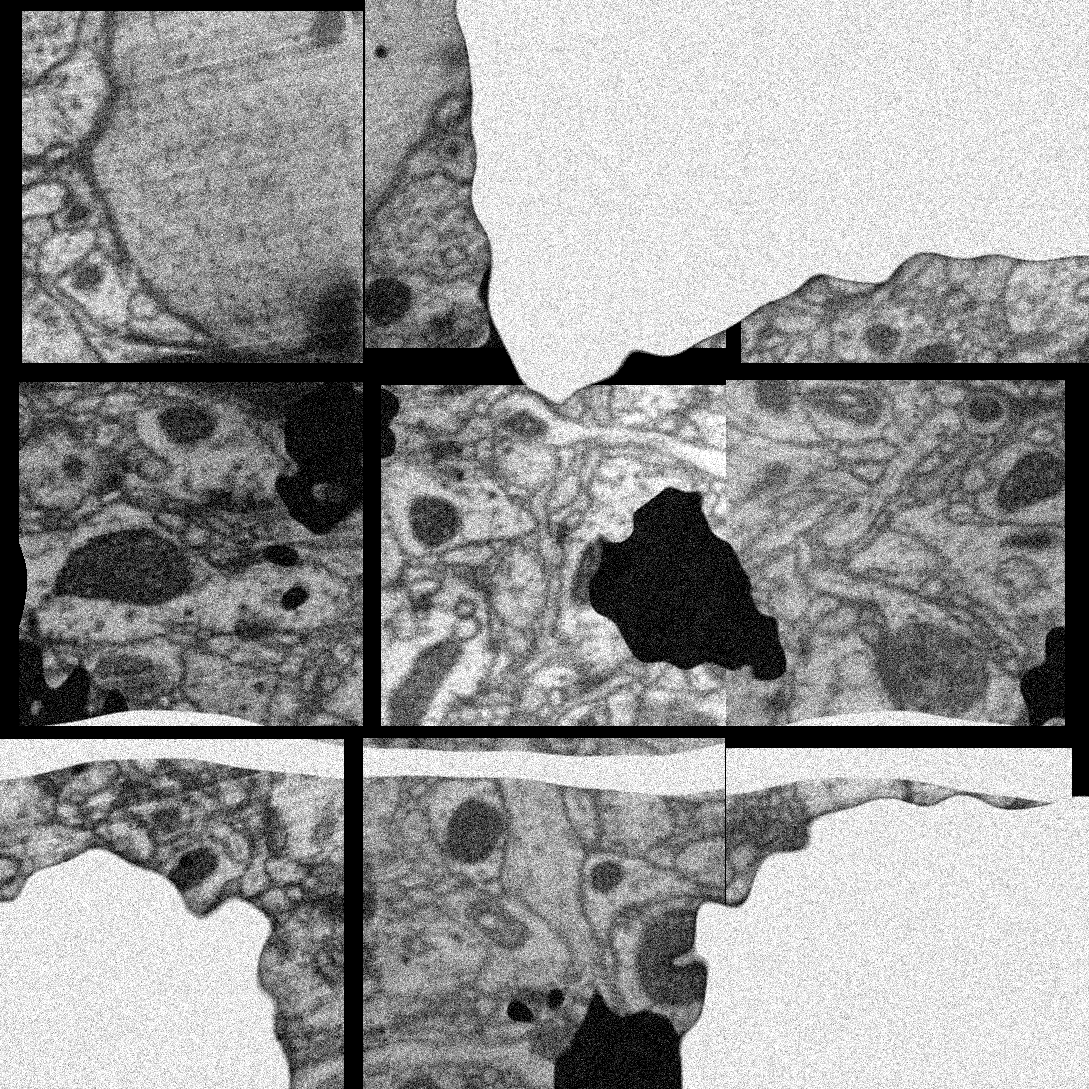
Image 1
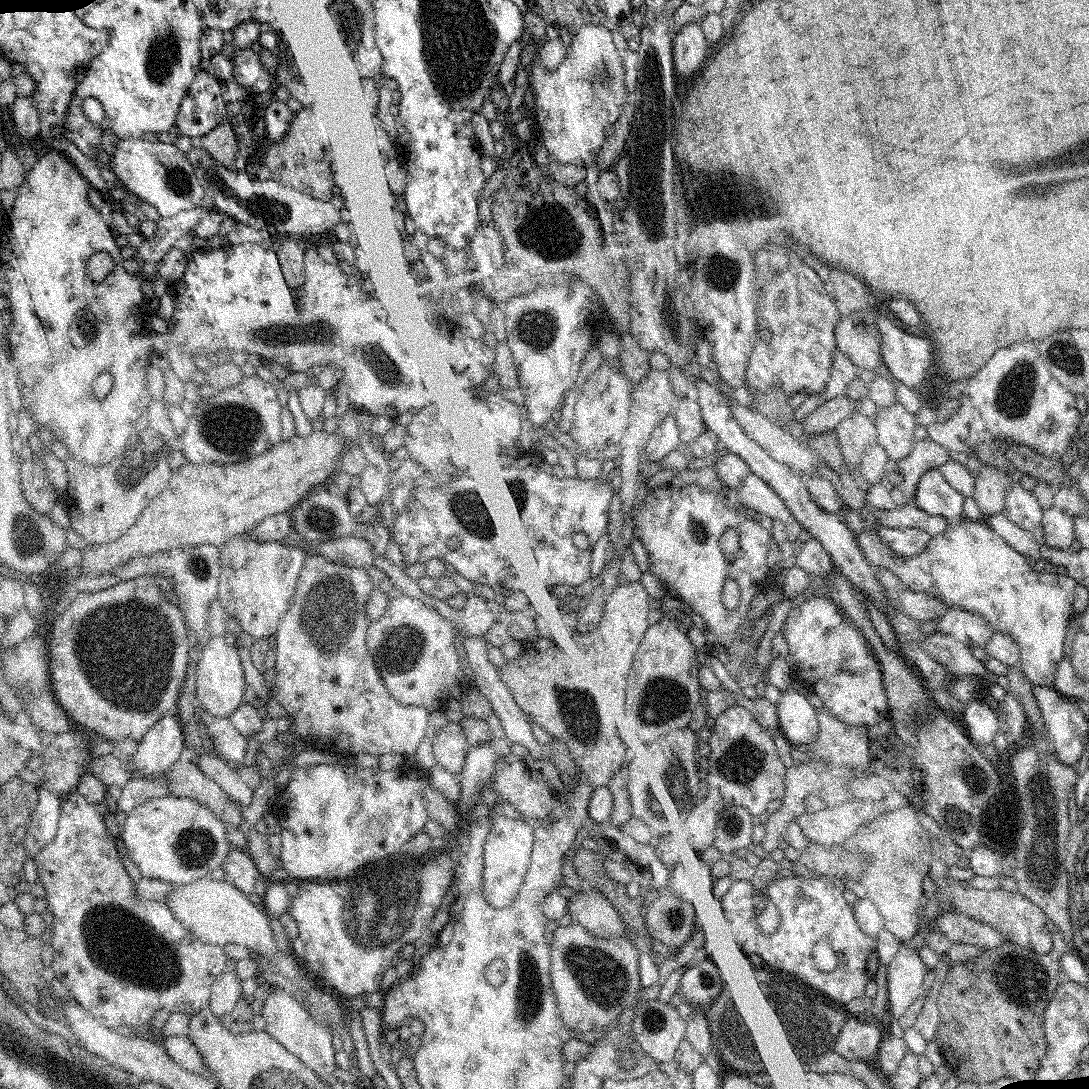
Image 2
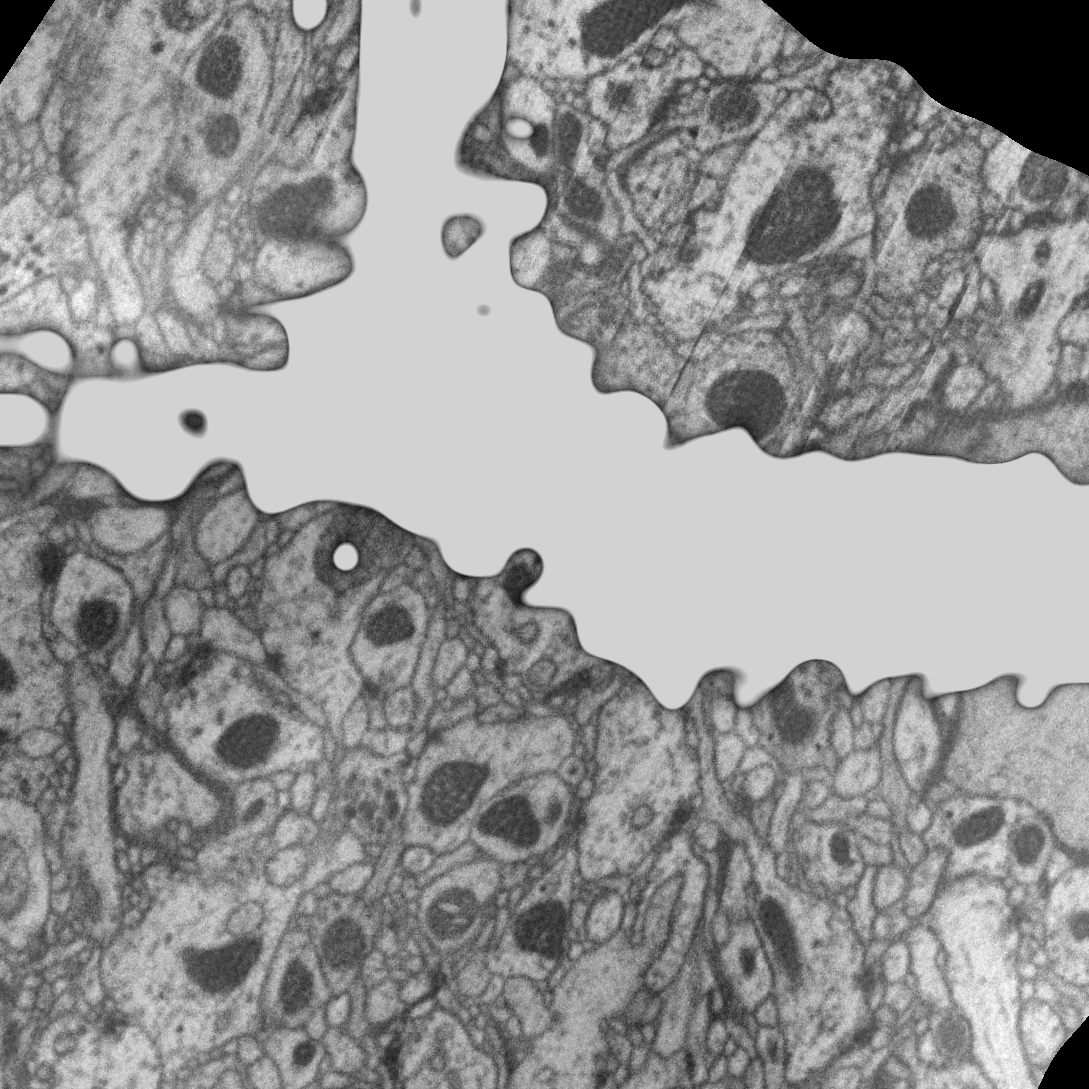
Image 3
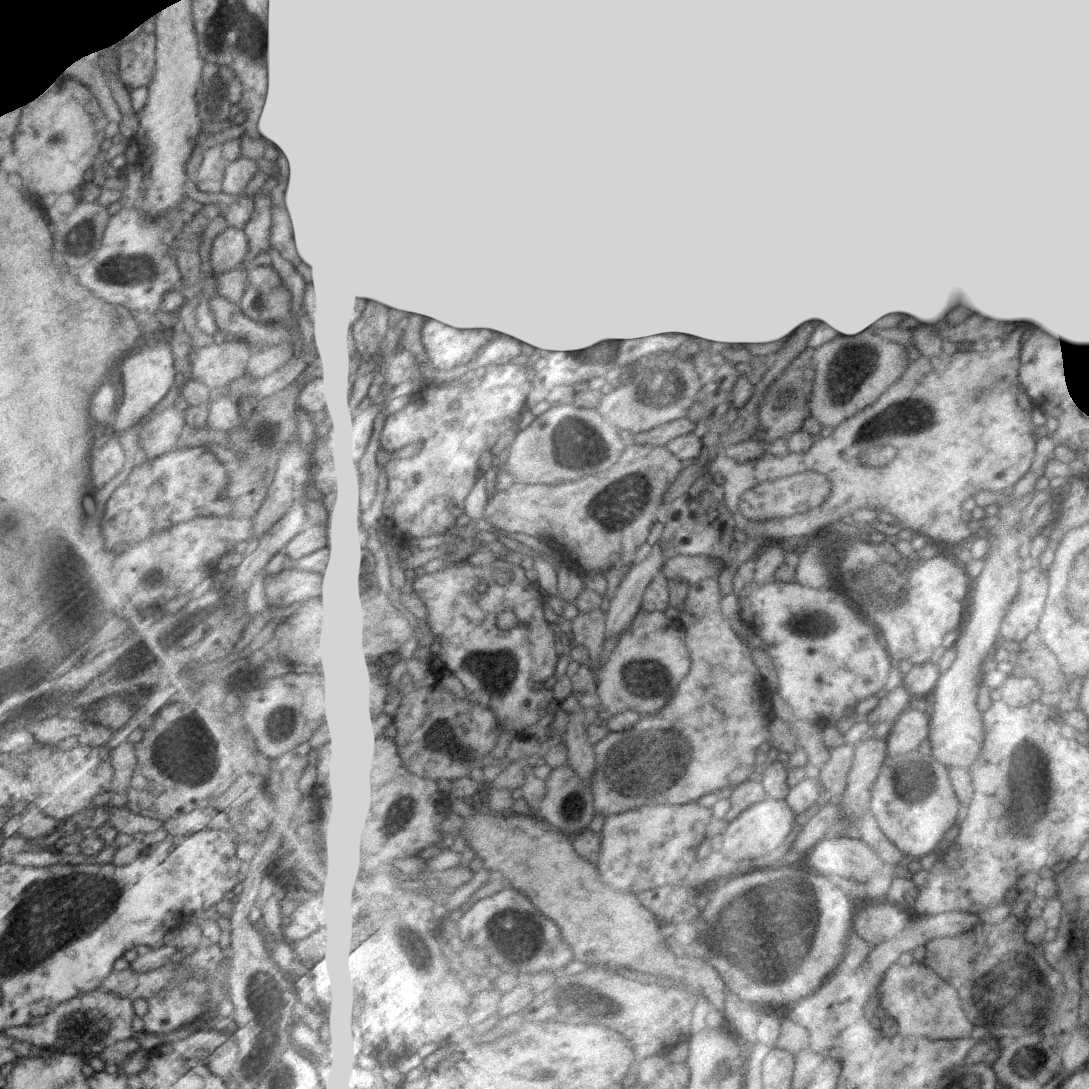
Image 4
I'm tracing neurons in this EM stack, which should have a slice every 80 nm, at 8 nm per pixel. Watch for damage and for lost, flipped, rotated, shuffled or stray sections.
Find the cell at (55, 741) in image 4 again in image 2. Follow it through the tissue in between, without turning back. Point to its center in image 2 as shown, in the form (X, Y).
(612, 147)

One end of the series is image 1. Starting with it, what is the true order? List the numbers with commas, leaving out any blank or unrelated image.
1, 2, 4, 3

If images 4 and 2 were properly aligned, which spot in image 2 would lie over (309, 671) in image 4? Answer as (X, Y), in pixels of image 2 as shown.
(568, 377)

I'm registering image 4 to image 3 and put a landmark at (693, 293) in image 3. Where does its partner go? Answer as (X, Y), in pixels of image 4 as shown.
(191, 873)

